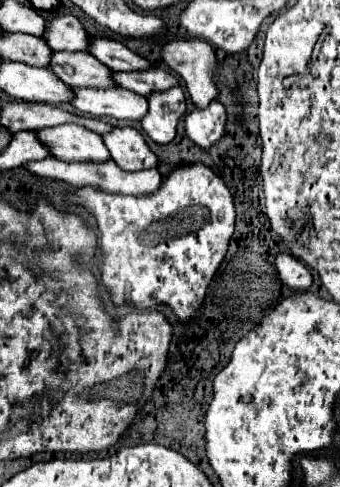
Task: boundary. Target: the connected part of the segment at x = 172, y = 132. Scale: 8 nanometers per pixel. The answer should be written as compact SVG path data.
M181 88L155 92L149 96L149 112L141 120L141 126L153 142L169 144L177 136L177 124L185 112L187 104Z

